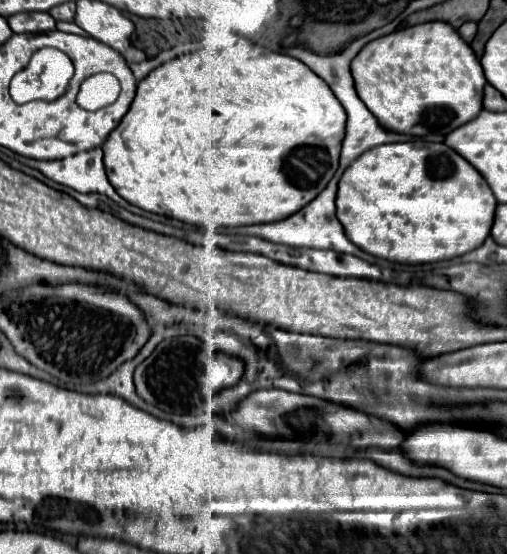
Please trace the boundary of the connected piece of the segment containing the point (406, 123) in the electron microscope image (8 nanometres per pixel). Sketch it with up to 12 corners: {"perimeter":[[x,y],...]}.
{"perimeter":[[429,21],[369,41],[355,91],[381,127],[443,137],[483,109],[469,43]]}

